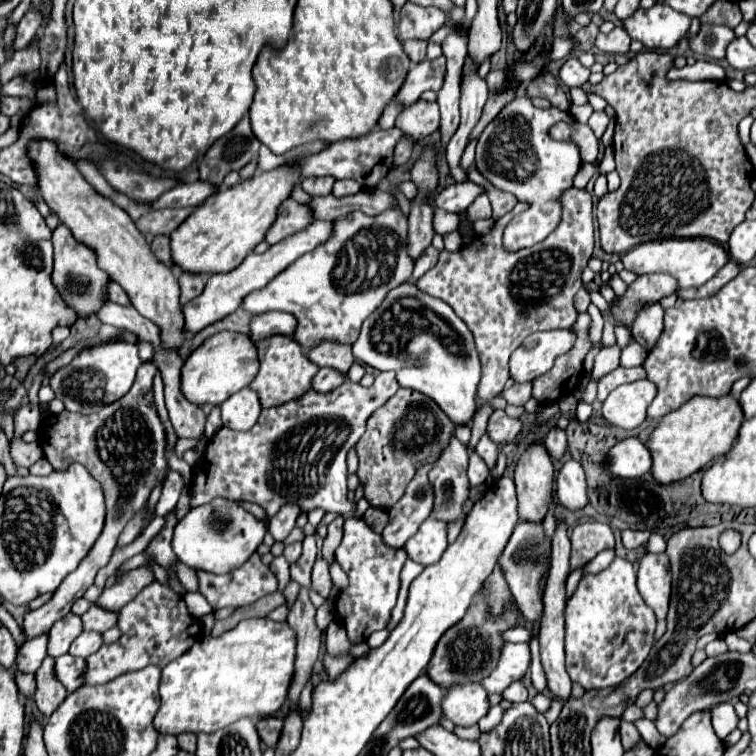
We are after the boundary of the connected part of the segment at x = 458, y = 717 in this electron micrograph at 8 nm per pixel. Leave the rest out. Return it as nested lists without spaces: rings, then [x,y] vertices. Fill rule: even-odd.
[[[467,683],[465,687],[451,687],[443,699],[443,713],[457,727],[477,725],[481,717],[489,711],[487,691],[475,683]]]

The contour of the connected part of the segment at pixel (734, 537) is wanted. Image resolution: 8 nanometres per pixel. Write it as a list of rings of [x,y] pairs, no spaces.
[[[725,531],[723,533],[723,539],[719,539],[719,543],[723,543],[723,551],[733,553],[735,549],[739,549],[741,539],[739,539],[739,533],[737,531]]]

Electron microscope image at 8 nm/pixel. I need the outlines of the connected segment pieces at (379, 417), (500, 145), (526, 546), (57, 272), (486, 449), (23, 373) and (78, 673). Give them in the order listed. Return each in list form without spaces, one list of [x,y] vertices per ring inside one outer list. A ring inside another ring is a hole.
[[[399,389],[385,405],[381,405],[367,421],[367,431],[355,445],[359,455],[357,475],[365,481],[365,497],[371,507],[393,507],[399,501],[399,495],[403,495],[403,487],[411,481],[411,475],[415,475],[415,467],[435,463],[453,431],[455,425],[451,419],[447,419],[447,415],[419,391]]]
[[[515,97],[485,127],[477,141],[477,171],[497,189],[509,191],[519,201],[529,203],[529,209],[511,219],[505,229],[503,247],[507,251],[541,243],[561,221],[561,195],[573,187],[573,177],[581,167],[579,147],[573,141],[553,141],[547,135],[549,127],[565,117],[567,113],[557,107],[537,109],[529,97]]]
[[[519,521],[505,551],[499,557],[499,567],[503,571],[503,577],[507,579],[507,585],[511,589],[511,595],[515,597],[519,609],[531,623],[539,623],[543,619],[543,587],[541,579],[545,575],[545,567],[549,563],[551,553],[551,541],[545,537],[545,527],[541,523],[529,523]]]
[[[65,225],[53,229],[53,247],[55,247],[55,269],[53,269],[55,287],[59,289],[63,299],[67,299],[67,305],[75,307],[79,317],[93,315],[107,299],[107,281],[109,281],[107,273],[97,267],[95,253],[87,245],[75,241]]]
[[[487,433],[479,439],[479,443],[477,443],[477,449],[475,449],[475,451],[479,453],[479,457],[483,457],[483,459],[485,459],[485,463],[489,465],[489,469],[493,469],[493,465],[495,465],[495,461],[497,461],[497,445],[489,439],[489,435],[487,435]]]
[[[31,355],[31,357],[21,357],[21,359],[17,359],[15,361],[15,365],[17,365],[17,373],[15,373],[15,379],[19,379],[19,381],[23,381],[25,377],[27,377],[27,373],[29,373],[29,369],[35,365],[35,357]]]
[[[69,653],[57,657],[57,663],[55,663],[55,675],[57,679],[61,679],[61,683],[69,693],[73,693],[85,683],[85,669],[87,669],[85,659],[73,657]]]

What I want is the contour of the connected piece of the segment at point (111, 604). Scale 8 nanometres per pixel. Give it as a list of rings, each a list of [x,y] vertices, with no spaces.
[[[137,567],[131,571],[125,571],[117,577],[117,583],[113,587],[105,587],[97,605],[109,611],[119,611],[127,601],[133,601],[139,591],[143,591],[147,585],[155,581],[155,575],[147,567]]]

